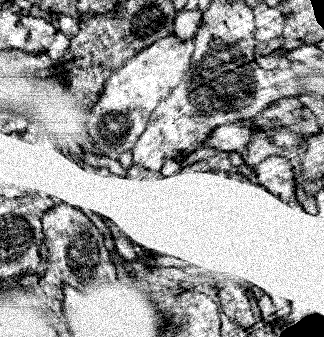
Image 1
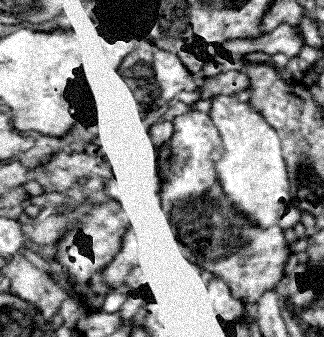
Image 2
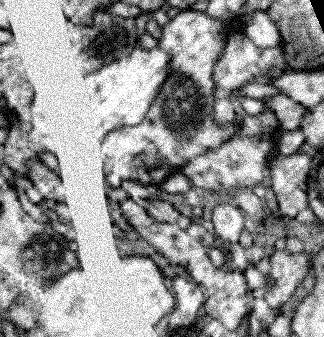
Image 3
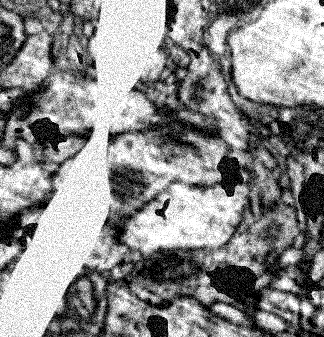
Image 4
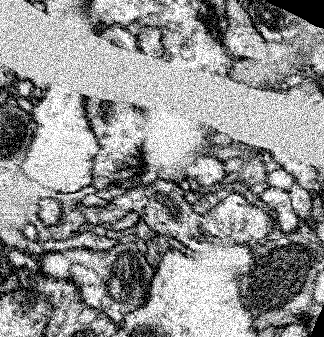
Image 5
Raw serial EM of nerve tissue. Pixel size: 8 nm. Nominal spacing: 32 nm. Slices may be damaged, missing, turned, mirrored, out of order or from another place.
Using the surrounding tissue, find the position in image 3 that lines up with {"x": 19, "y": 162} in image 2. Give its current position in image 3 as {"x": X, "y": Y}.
{"x": 195, "y": 276}

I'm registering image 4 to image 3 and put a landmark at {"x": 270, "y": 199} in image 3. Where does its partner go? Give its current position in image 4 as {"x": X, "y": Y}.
{"x": 57, "y": 54}

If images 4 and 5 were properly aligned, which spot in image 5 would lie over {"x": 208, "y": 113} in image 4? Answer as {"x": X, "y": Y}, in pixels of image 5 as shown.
{"x": 146, "y": 195}

